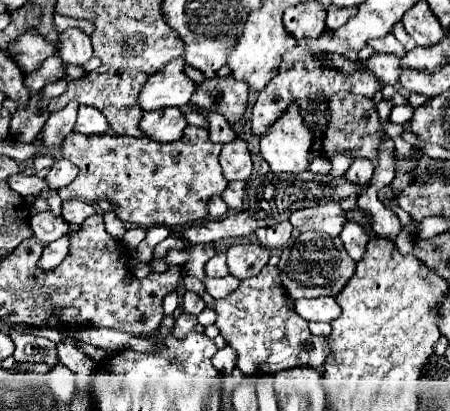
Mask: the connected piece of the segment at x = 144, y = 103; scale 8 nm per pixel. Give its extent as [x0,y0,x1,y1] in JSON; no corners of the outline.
[139,60,195,112]

